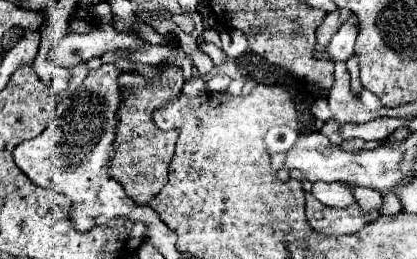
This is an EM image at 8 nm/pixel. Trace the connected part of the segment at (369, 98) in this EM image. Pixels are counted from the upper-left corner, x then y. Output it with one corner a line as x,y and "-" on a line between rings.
362,89
360,100
368,110
378,110
381,108
379,98
366,89

